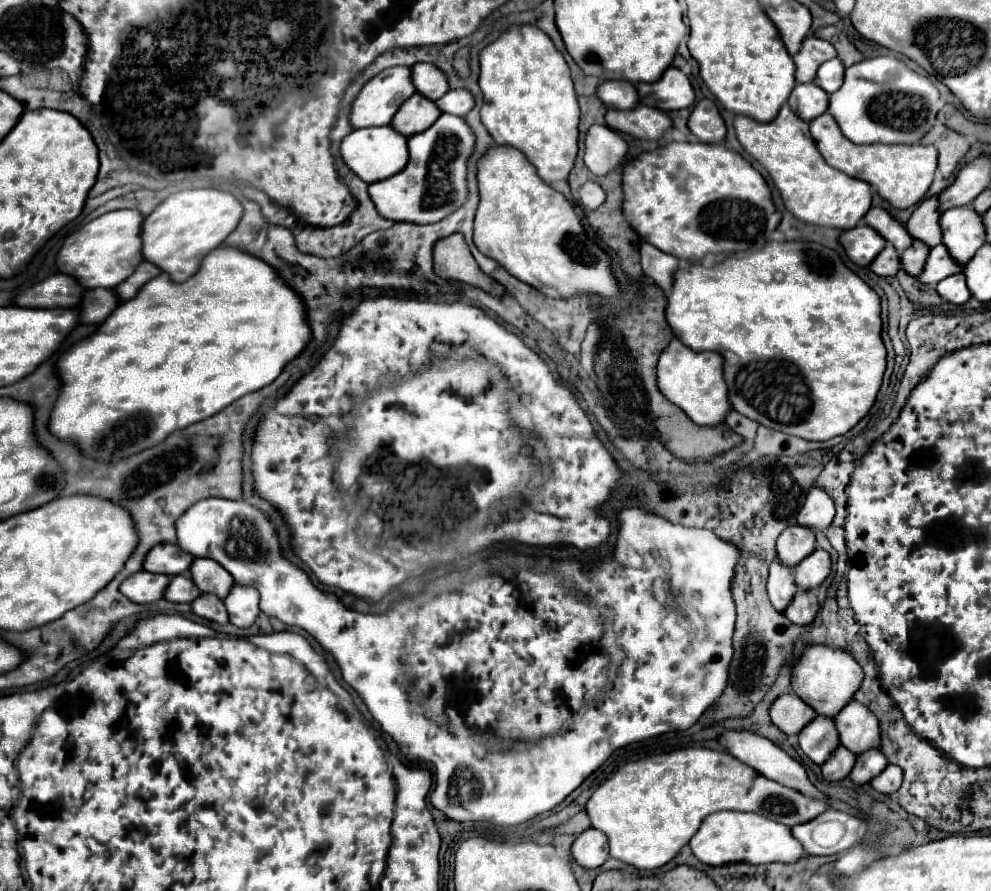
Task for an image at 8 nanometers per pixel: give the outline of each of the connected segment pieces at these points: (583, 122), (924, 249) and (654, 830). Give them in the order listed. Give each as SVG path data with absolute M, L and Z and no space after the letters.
M582 96L580 100L580 110L582 110L582 118L580 118L580 132L588 132L588 128L592 124L602 124L604 114L606 114L606 106L602 104L600 98L596 96Z
M914 240L912 246L900 254L900 262L902 262L902 268L912 274L912 276L918 276L922 270L924 270L924 264L926 264L926 258L930 254L930 248L922 242L922 240Z
M684 748L628 762L612 778L608 778L586 802L586 814L592 822L592 828L608 836L610 856L638 870L656 870L668 864L690 842L690 838L700 828L702 820L718 810L756 812L784 826L796 826L816 818L826 808L828 806L824 802L806 798L796 790L788 790L786 786L764 778L754 768L738 762L734 756L708 748Z

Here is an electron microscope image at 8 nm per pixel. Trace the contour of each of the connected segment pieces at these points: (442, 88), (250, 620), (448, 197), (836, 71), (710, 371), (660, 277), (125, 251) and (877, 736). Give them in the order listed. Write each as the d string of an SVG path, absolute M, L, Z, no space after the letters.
M418 62L412 66L412 78L414 78L414 86L420 94L424 94L426 98L432 98L432 100L438 100L442 98L450 86L448 86L448 78L446 74L430 64L430 62Z
M234 584L228 598L224 600L230 622L238 628L250 628L254 624L254 620L258 618L258 614L260 614L258 602L260 602L258 590L250 588L250 586Z
M442 114L428 130L412 134L408 138L410 160L406 168L386 180L374 182L368 188L378 212L394 222L436 224L454 214L468 202L468 158L474 154L476 134L468 126L466 118L454 114Z
M832 58L828 62L824 62L818 70L818 78L816 84L826 90L828 94L836 92L844 82L844 64L840 62L840 58Z
M674 338L670 346L660 354L658 386L662 394L672 404L676 404L692 422L698 422L698 426L720 426L726 422L728 412L732 412L722 358L716 352L694 352L678 338Z
M644 242L640 244L640 264L642 272L650 276L658 288L666 292L672 288L674 272L678 270L678 258Z
M114 210L88 222L86 226L82 226L80 230L76 230L64 240L56 256L58 270L62 274L74 276L88 290L98 288L98 286L116 288L144 260L142 222L144 222L144 216L138 210Z
M850 702L842 708L834 720L840 734L840 744L852 754L862 754L868 750L882 750L882 728L878 718L866 710L860 702Z

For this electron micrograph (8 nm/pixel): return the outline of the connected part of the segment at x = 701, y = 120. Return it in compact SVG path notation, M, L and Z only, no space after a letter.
M708 98L700 100L688 120L688 128L692 134L706 144L722 144L726 140L726 124L716 108L716 104Z

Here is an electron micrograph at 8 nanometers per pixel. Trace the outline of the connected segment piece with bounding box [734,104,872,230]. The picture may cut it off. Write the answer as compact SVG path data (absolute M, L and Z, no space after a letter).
M788 104L782 106L774 122L762 124L748 116L736 116L734 128L744 150L770 172L786 208L796 218L802 222L842 230L854 228L862 222L872 204L870 186L864 180L846 176L844 172L828 166L810 138L810 124L800 120Z

